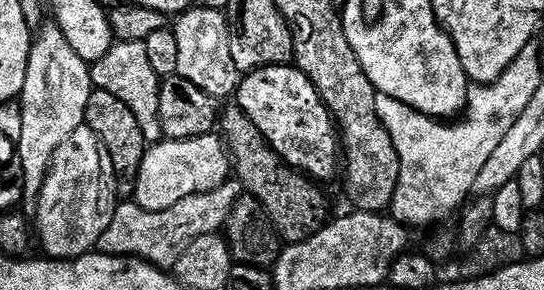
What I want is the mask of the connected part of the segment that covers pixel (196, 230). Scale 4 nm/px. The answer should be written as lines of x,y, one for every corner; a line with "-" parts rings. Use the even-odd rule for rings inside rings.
228,181
214,191
189,196
163,212
146,211
135,201
120,202
111,224
97,242
96,250
103,255
140,258
155,267
173,269
191,241
204,235
216,235
224,228
238,198
238,184

